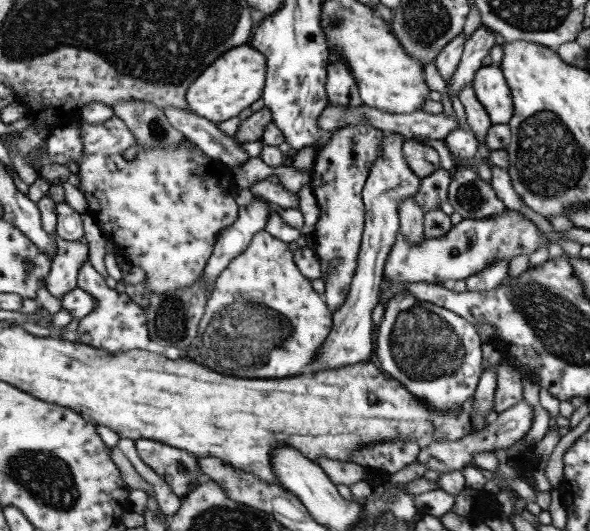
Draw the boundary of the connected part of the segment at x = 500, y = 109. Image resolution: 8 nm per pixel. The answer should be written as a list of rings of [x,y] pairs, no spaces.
[[[498,65],[478,69],[472,87],[493,124],[508,124],[514,113],[511,91]]]

